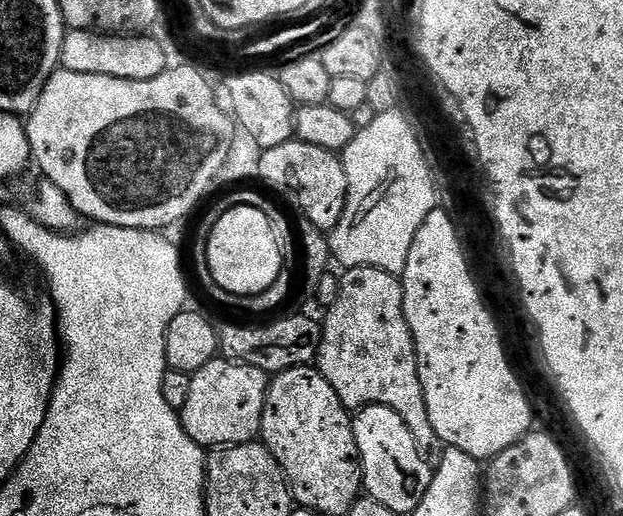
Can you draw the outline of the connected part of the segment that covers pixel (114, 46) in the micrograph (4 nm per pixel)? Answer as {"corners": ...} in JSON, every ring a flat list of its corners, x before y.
{"corners":[[69,29,63,39,60,68,132,81,155,79,155,75,167,68,165,52,166,46,160,45,148,35,106,35]]}

